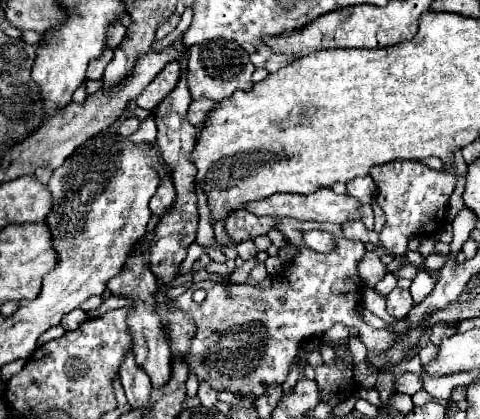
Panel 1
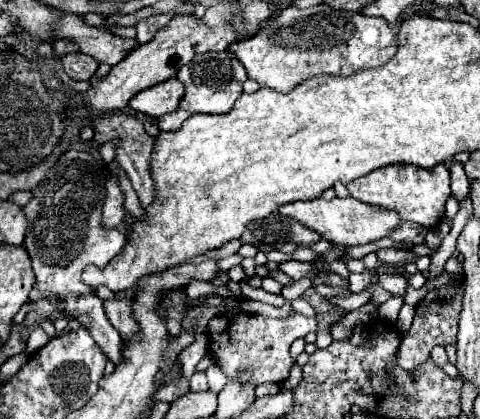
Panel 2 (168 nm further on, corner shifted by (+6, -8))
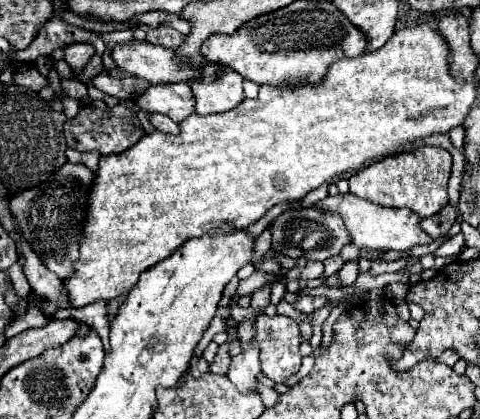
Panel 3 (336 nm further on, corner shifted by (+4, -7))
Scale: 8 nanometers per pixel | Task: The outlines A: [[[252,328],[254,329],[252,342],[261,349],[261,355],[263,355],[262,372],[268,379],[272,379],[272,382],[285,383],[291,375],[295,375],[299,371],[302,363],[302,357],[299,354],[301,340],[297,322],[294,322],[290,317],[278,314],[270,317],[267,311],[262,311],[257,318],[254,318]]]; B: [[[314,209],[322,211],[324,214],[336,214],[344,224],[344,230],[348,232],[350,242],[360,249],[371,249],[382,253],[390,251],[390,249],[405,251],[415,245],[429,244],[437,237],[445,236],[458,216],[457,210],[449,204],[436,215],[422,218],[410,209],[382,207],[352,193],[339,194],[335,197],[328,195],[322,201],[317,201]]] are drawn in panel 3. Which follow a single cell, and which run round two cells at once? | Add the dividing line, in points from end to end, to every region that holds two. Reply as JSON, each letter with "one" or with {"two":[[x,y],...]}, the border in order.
{"A":"one","B":{"two":[[421,217],[419,221],[420,227],[433,240]]}}

